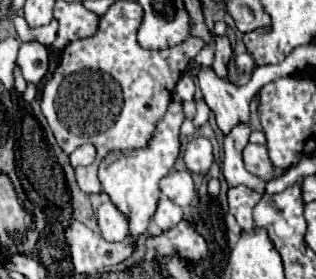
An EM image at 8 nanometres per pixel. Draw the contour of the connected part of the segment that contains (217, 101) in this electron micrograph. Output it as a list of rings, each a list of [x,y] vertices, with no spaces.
[[[259,66],[247,86],[233,86],[221,80],[211,68],[201,68],[197,78],[207,106],[217,118],[217,126],[223,134],[229,134],[233,126],[249,122],[251,98],[259,92],[261,86],[275,80],[275,72],[265,72],[265,66]]]

